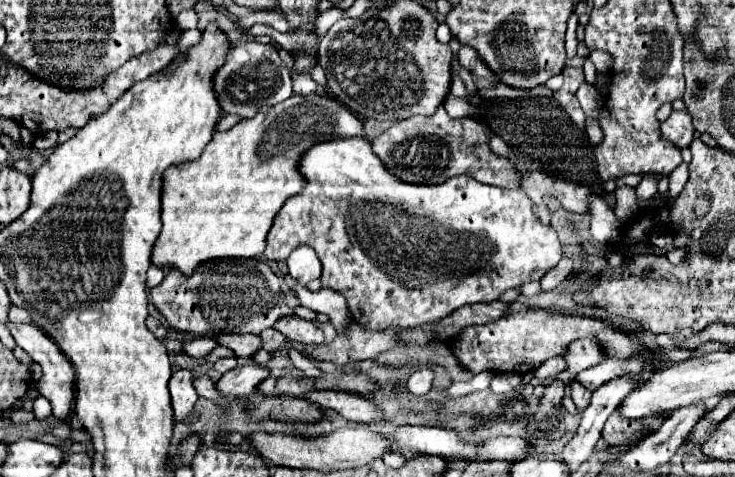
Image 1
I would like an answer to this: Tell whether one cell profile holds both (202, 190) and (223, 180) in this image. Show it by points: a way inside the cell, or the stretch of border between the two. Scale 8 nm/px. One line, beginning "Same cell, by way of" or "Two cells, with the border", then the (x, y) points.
Same cell, by way of (212, 185)

